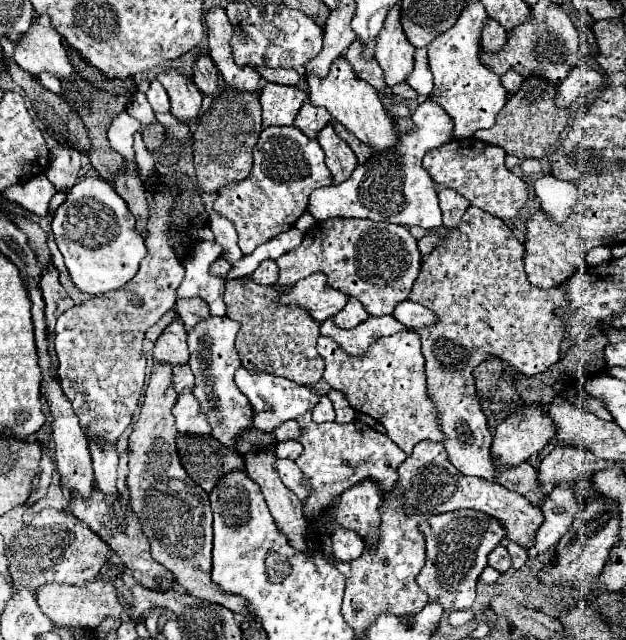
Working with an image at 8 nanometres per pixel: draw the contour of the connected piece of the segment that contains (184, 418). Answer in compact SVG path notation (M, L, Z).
M190 389L178 395L178 401L172 409L172 415L176 419L176 429L180 435L208 435L210 425L206 417L200 413L200 405Z

